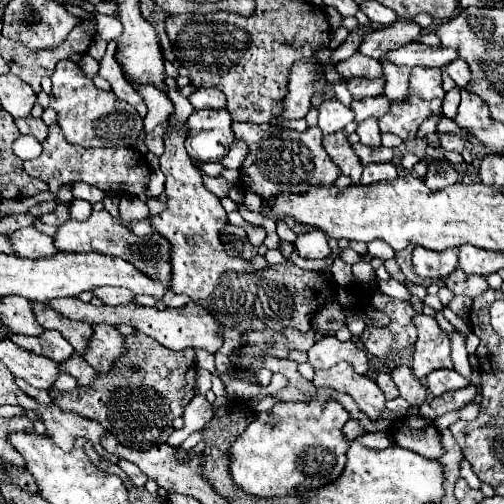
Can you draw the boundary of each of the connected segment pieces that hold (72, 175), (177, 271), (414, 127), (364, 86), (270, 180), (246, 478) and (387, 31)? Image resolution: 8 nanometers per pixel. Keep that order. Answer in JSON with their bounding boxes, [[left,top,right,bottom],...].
[[24,125,150,195],[152,119,340,333],[378,67,445,141],[346,79,384,101],[232,123,340,201],[230,403,350,497],[360,21,420,59]]

